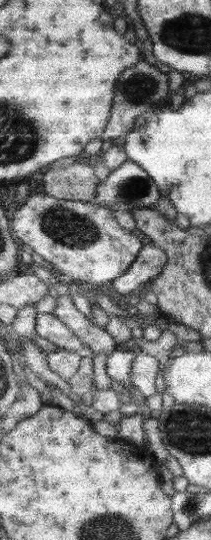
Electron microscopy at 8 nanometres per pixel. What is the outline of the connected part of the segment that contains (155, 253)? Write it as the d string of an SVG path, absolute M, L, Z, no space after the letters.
M149 242L142 246L136 260L128 267L125 274L112 282L112 288L120 296L132 296L140 285L158 277L166 261L168 256L154 242Z

